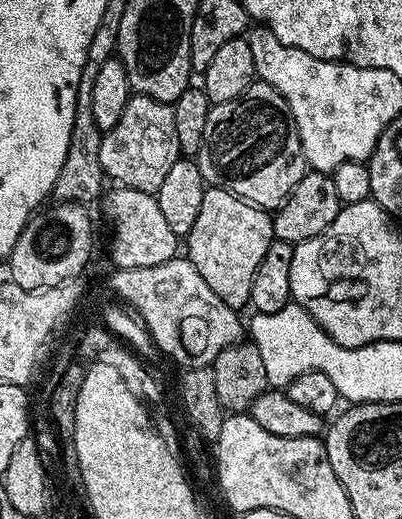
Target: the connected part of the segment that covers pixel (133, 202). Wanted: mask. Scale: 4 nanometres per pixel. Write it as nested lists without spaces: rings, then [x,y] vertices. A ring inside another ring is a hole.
[[[112,186],[102,196],[103,211],[107,214],[107,219],[111,222],[111,227],[115,230],[115,236],[111,239],[111,259],[115,262],[116,268],[125,269],[149,269],[149,265],[165,265],[165,261],[176,258],[178,249],[181,247],[180,236],[173,233],[173,229],[165,222],[165,216],[161,213],[161,205],[157,205],[154,195],[129,189],[128,187]]]

